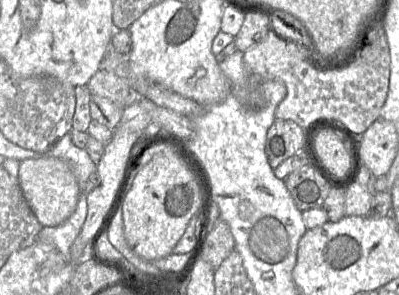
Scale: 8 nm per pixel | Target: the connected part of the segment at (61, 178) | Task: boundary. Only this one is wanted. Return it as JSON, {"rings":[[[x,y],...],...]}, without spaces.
{"rings":[[[41,157],[23,160],[20,162],[17,181],[27,204],[43,226],[61,225],[77,207],[79,186],[67,164],[59,158]]]}

